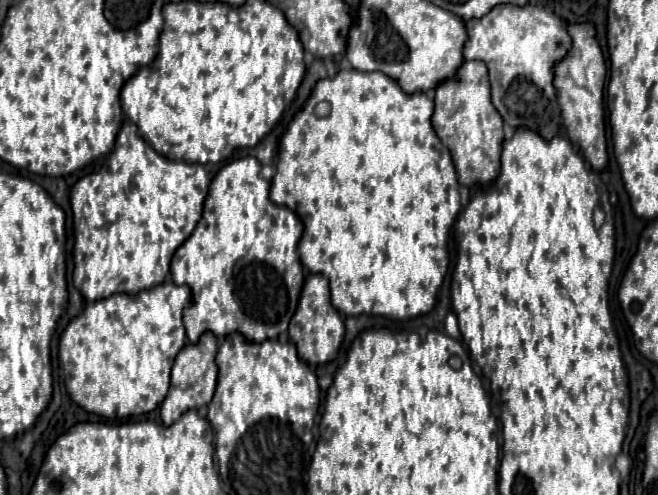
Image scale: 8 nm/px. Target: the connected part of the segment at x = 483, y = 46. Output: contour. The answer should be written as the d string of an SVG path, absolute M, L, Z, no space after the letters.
M502 3L502 5L496 5L494 9L490 9L480 19L464 21L464 25L466 25L466 33L468 33L468 41L464 43L464 49L462 49L464 59L468 59L468 61L480 59L488 65L490 85L492 85L492 103L498 109L498 113L502 115L502 119L514 129L530 127L546 139L556 135L560 131L562 113L560 113L560 107L556 101L556 89L552 85L552 77L554 77L552 65L556 61L560 61L570 47L570 39L568 39L568 31L566 31L564 23L552 11L548 11L544 7L536 7L536 5L518 7L518 5Z

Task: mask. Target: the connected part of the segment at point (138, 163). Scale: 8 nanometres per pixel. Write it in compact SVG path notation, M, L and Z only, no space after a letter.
M124 121L114 149L104 163L80 177L70 191L70 205L74 215L74 273L72 281L86 299L100 299L100 295L112 295L112 291L140 291L140 287L152 287L152 283L164 283L170 273L172 251L188 239L200 221L200 207L208 191L210 177L200 163L172 161L152 149L152 145L140 137L136 123Z

